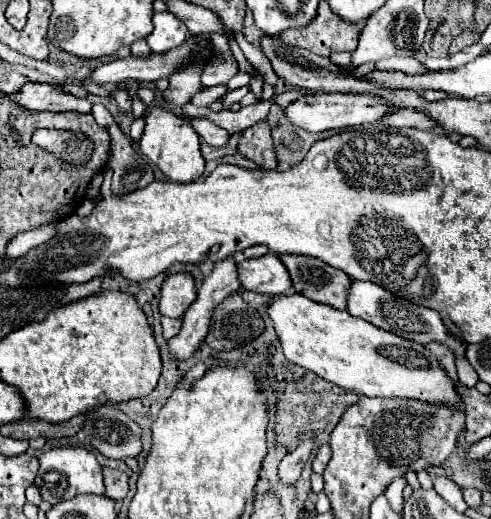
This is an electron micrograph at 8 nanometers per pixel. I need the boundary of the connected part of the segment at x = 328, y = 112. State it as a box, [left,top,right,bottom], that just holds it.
[284,93,392,133]

